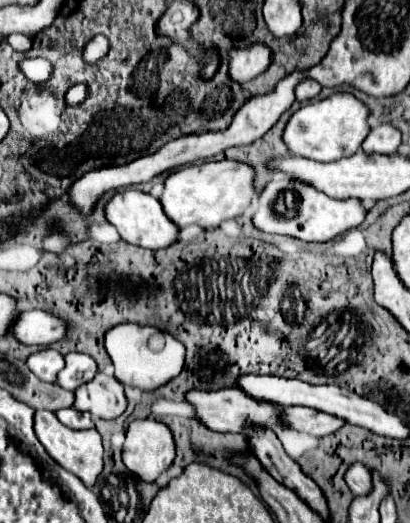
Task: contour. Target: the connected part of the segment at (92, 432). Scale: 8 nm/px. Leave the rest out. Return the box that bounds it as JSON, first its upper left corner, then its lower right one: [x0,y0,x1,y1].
[35,411,103,487]

